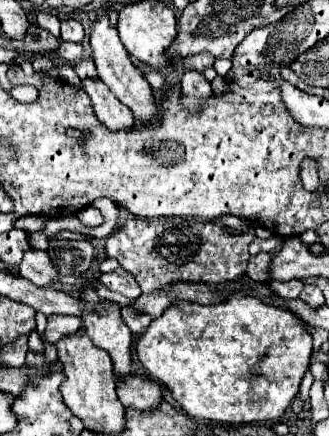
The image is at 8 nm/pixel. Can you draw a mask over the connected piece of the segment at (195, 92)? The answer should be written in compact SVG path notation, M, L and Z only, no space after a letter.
M185 71L181 79L181 87L185 91L183 93L185 107L195 109L195 111L199 111L199 105L203 99L209 99L209 95L213 95L211 83L199 71Z

